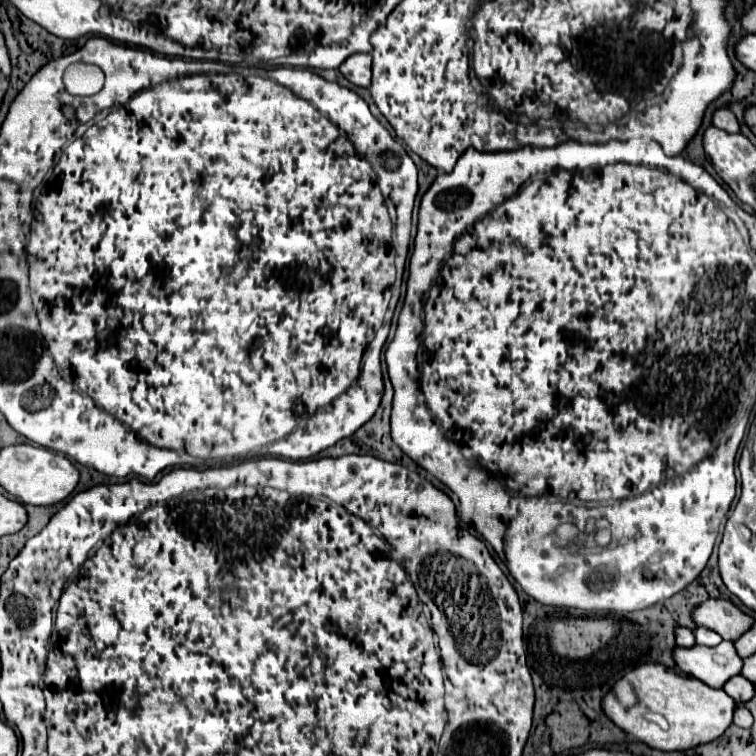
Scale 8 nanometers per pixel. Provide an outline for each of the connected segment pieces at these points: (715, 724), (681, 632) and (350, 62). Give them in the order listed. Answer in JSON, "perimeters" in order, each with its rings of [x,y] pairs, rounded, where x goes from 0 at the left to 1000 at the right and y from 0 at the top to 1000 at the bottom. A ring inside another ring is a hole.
{"perimeters":[[[[870,877],[839,882],[796,925],[796,940],[815,962],[873,993],[907,993],[950,978],[950,972],[955,972],[968,956],[971,935],[974,927],[955,911],[944,911],[899,885]],[[857,943],[876,946],[886,964],[876,964],[857,954]]],[[[894,829],[892,843],[894,843],[894,853],[902,853],[902,856],[915,856],[918,853],[918,840],[910,829]]],[[[468,70],[450,89],[450,97],[474,115],[487,115],[492,104],[492,75],[487,70]]]]}

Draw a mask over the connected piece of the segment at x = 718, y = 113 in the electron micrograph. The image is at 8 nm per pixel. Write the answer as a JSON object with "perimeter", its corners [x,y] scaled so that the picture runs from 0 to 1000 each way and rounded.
{"perimeter":[[[952,142],[952,144],[947,144],[944,152],[942,152],[942,163],[944,163],[950,171],[960,171],[960,173],[966,173],[966,176],[979,173],[976,157],[971,155],[971,149],[968,149],[963,142]]]}

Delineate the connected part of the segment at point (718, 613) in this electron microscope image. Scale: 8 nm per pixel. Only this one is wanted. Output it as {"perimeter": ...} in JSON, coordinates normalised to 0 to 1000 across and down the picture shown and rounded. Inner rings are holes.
{"perimeter":[[[934,792],[915,806],[913,816],[921,827],[947,835],[960,848],[976,845],[987,835],[987,829],[997,824],[992,813],[981,811],[968,795],[958,792]]]}

